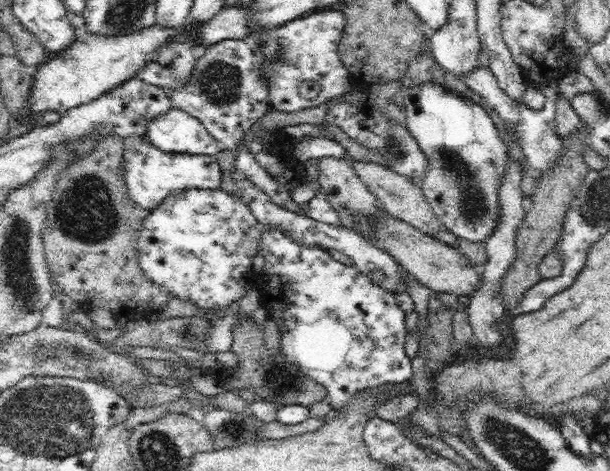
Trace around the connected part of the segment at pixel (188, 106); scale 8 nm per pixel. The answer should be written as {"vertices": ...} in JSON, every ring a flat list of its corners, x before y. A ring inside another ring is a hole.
{"vertices":[[241,39,219,41,208,46,196,61,190,83,178,89,165,89,166,96,178,107,198,118,219,143,219,149,236,151,236,171,246,175,253,187,266,197,281,191,273,172,258,165,255,155,242,142,244,133,271,109,268,87,261,82,262,58]]}

